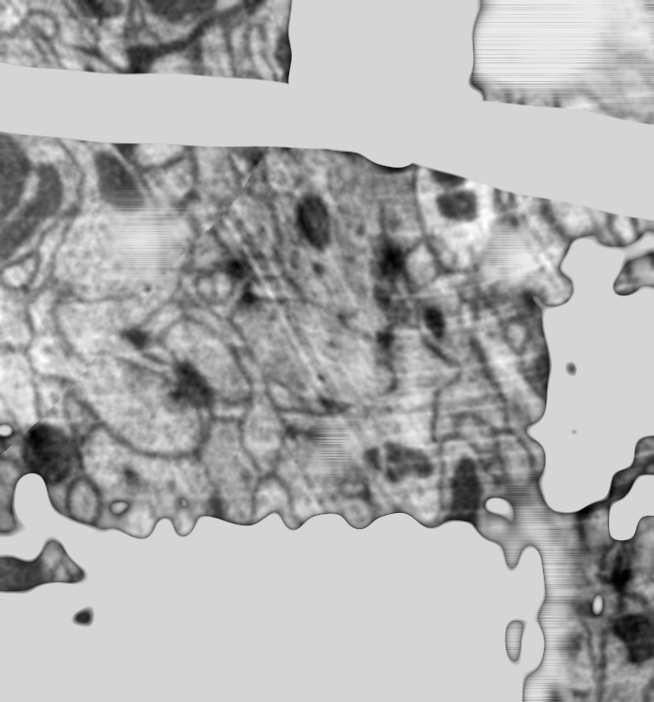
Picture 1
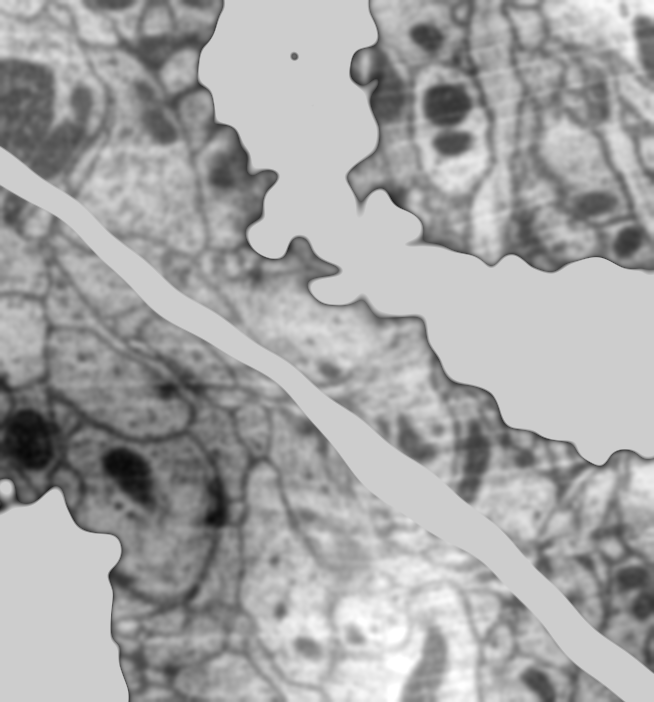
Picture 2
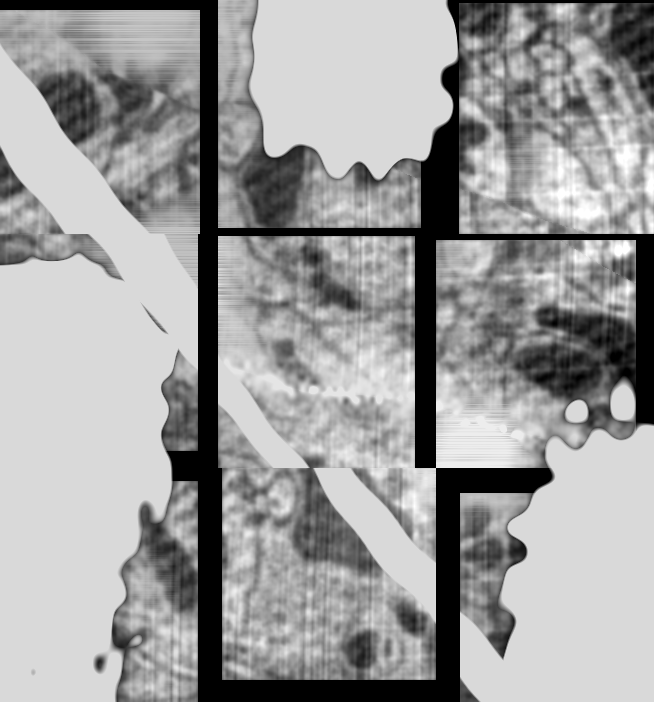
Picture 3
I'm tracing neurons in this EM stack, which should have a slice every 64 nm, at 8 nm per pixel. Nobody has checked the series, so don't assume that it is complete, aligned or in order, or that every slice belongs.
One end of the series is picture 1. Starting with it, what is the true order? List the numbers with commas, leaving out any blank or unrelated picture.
1, 2, 3

